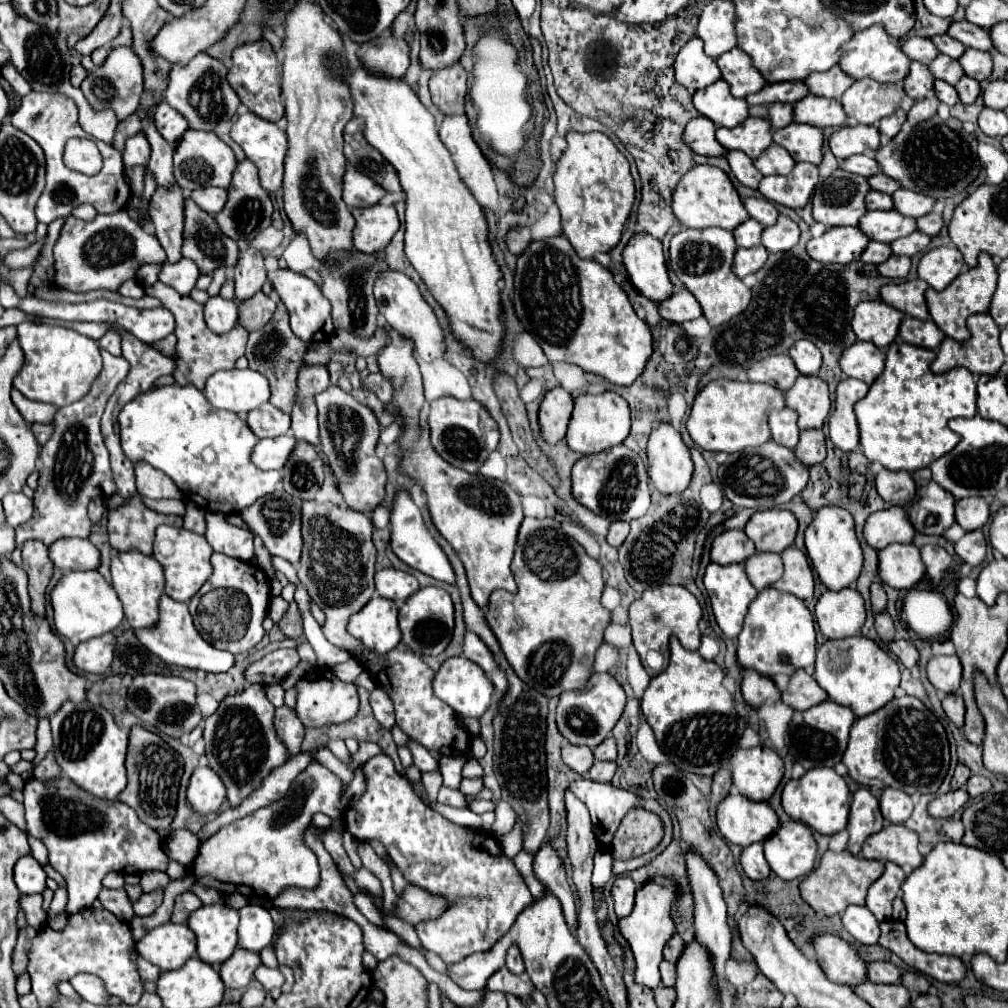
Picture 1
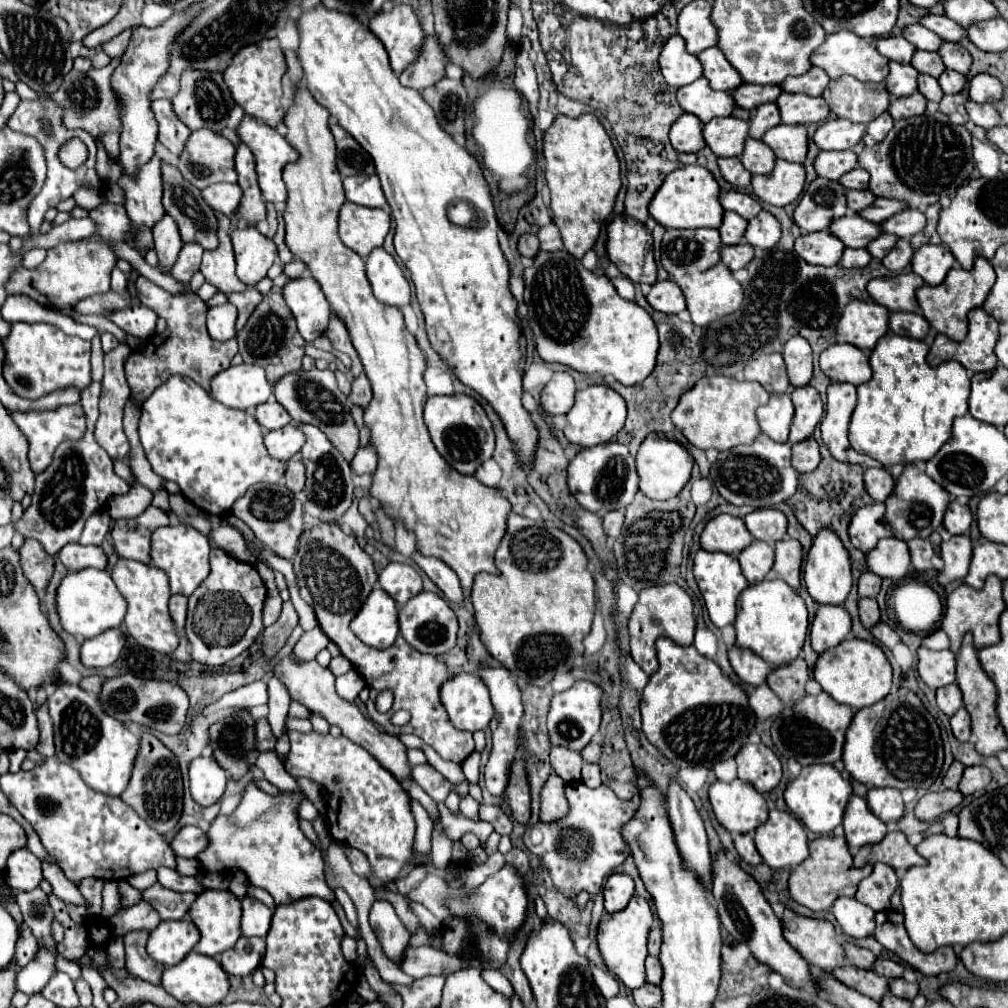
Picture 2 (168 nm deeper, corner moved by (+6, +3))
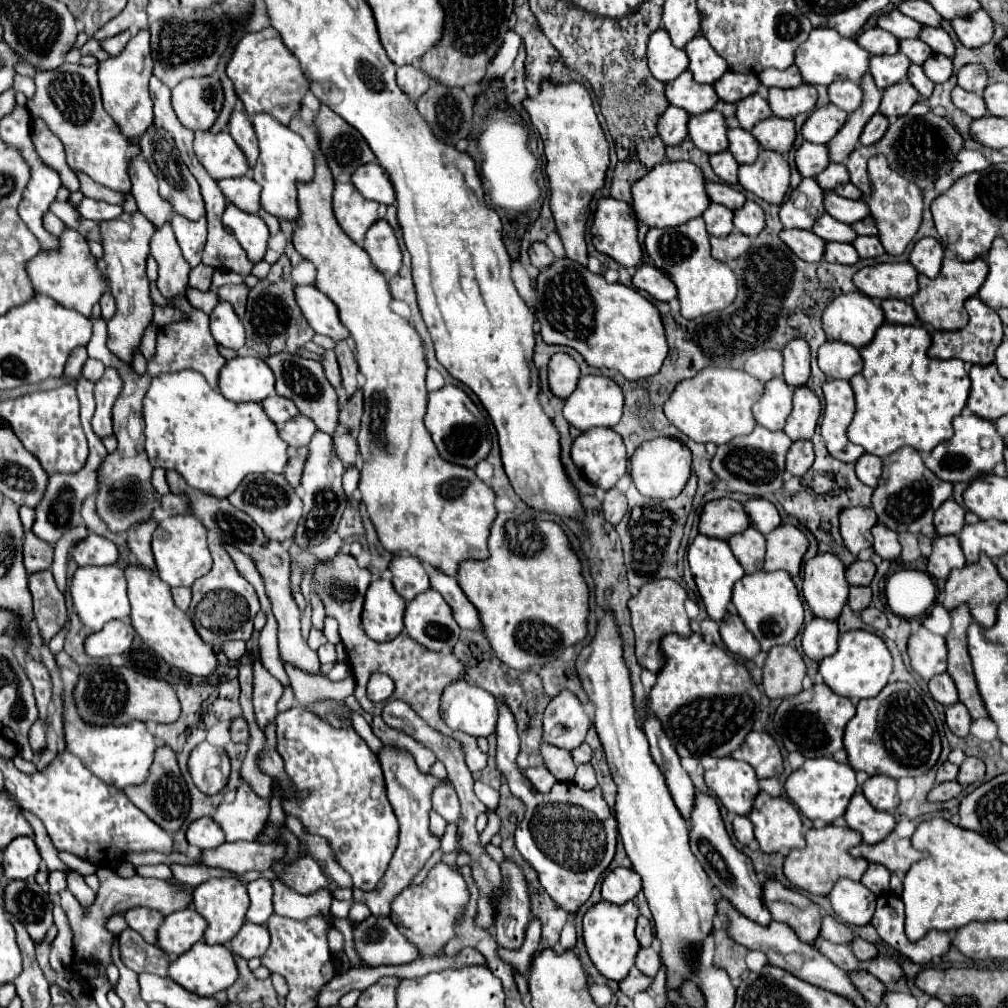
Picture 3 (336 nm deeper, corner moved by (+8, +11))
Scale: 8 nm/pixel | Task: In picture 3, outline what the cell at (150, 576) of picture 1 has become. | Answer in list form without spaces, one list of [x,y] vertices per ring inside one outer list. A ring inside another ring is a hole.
[[[129,563],[125,567],[125,575],[127,575],[127,583],[129,583],[131,623],[133,623],[133,629],[137,631],[137,635],[141,637],[141,641],[173,667],[179,667],[179,669],[183,669],[191,675],[199,675],[199,677],[213,673],[215,665],[217,665],[217,657],[211,651],[211,647],[201,641],[191,619],[175,607],[171,591],[169,591],[171,587],[167,583],[163,583],[163,579],[159,579],[155,571],[143,569],[141,565],[135,565],[135,563]]]

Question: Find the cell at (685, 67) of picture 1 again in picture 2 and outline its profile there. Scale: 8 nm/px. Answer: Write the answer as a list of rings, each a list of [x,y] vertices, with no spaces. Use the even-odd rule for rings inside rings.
[[[679,35],[669,37],[659,55],[659,69],[671,87],[683,87],[701,77],[701,63],[695,55],[685,51],[685,43]]]

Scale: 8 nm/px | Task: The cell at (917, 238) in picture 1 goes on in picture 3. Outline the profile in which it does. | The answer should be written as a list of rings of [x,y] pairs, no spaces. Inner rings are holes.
[[[857,237],[853,245],[859,257],[879,257],[885,253],[883,245],[879,243],[879,237]]]

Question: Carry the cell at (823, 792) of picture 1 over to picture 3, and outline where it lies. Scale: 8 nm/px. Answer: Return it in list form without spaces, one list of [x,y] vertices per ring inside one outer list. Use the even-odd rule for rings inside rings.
[[[833,757],[805,759],[803,767],[793,771],[785,781],[785,791],[789,799],[797,805],[797,809],[811,821],[823,819],[827,823],[845,813],[847,803],[855,793],[855,787],[857,787],[855,771],[847,763],[837,763]]]

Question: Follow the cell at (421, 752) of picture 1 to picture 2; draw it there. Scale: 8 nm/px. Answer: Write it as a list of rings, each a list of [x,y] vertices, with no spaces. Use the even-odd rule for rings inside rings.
[[[417,765],[413,769],[413,779],[423,787],[423,791],[435,803],[445,801],[447,795],[451,793],[451,789],[453,789],[453,785],[439,771],[435,771],[431,765]]]

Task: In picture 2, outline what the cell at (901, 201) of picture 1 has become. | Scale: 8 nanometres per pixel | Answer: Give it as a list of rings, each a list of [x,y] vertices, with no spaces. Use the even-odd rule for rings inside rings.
[[[875,199],[871,207],[859,211],[857,215],[871,221],[871,223],[883,223],[885,219],[889,219],[889,215],[895,215],[897,211],[903,211],[905,207],[901,207],[901,203],[897,203],[895,199],[889,201],[889,199]]]

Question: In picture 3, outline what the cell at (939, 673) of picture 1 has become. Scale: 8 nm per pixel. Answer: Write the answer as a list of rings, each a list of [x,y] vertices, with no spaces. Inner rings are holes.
[[[921,627],[909,639],[909,659],[913,671],[929,681],[931,677],[947,671],[947,643],[943,637]]]

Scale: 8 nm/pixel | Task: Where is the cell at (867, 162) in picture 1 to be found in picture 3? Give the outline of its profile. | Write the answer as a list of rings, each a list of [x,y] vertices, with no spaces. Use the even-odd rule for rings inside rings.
[[[803,141],[803,145],[795,153],[795,163],[803,177],[819,175],[819,171],[823,171],[829,165],[827,145],[815,145],[815,143]]]

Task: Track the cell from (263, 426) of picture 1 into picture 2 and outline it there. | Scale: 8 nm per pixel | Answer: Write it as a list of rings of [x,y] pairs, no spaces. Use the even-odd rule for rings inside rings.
[[[267,401],[267,403],[259,405],[257,411],[255,411],[255,417],[259,419],[259,425],[261,425],[265,431],[281,429],[281,427],[285,427],[285,425],[291,423],[289,413],[287,413],[277,401]]]

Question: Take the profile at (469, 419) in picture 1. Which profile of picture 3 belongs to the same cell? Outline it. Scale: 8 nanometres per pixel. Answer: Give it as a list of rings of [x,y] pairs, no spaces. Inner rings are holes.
[[[445,385],[445,387],[429,393],[425,427],[431,433],[439,455],[449,463],[463,465],[463,467],[475,467],[491,451],[489,427],[487,427],[485,417],[471,403],[469,395],[455,385]]]

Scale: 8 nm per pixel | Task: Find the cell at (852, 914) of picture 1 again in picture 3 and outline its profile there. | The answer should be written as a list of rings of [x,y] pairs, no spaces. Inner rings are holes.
[[[839,879],[829,893],[833,911],[849,925],[867,925],[875,911],[875,895],[861,883]]]

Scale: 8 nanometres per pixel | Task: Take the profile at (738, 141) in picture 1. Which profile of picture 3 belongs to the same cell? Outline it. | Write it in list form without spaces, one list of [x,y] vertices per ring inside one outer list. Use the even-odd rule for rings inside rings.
[[[707,111],[691,117],[689,121],[691,141],[705,153],[721,153],[729,147],[727,143],[727,123],[719,111]]]

